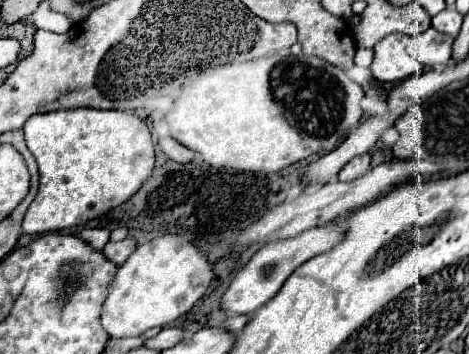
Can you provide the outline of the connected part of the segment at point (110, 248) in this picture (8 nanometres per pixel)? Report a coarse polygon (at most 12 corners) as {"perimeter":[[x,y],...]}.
{"perimeter":[[116,228],[104,256],[116,266],[134,252],[136,242],[126,228]]}

